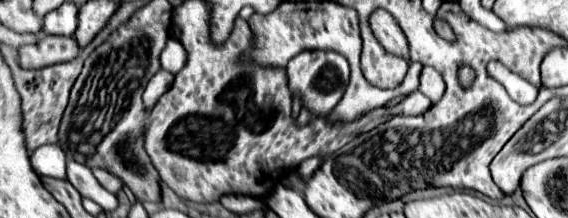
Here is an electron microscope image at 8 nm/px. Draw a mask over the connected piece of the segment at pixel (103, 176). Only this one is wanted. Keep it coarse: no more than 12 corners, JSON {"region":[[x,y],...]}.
{"region":[[93,168],[93,176],[109,192],[119,192],[123,182],[103,168]]}

